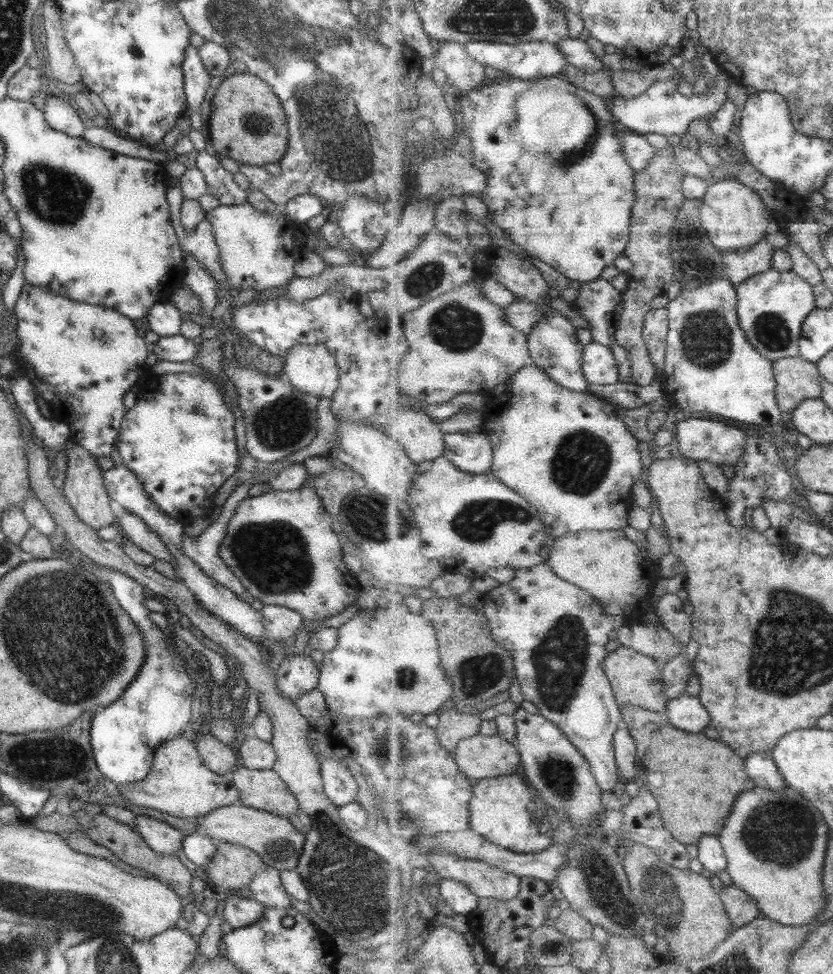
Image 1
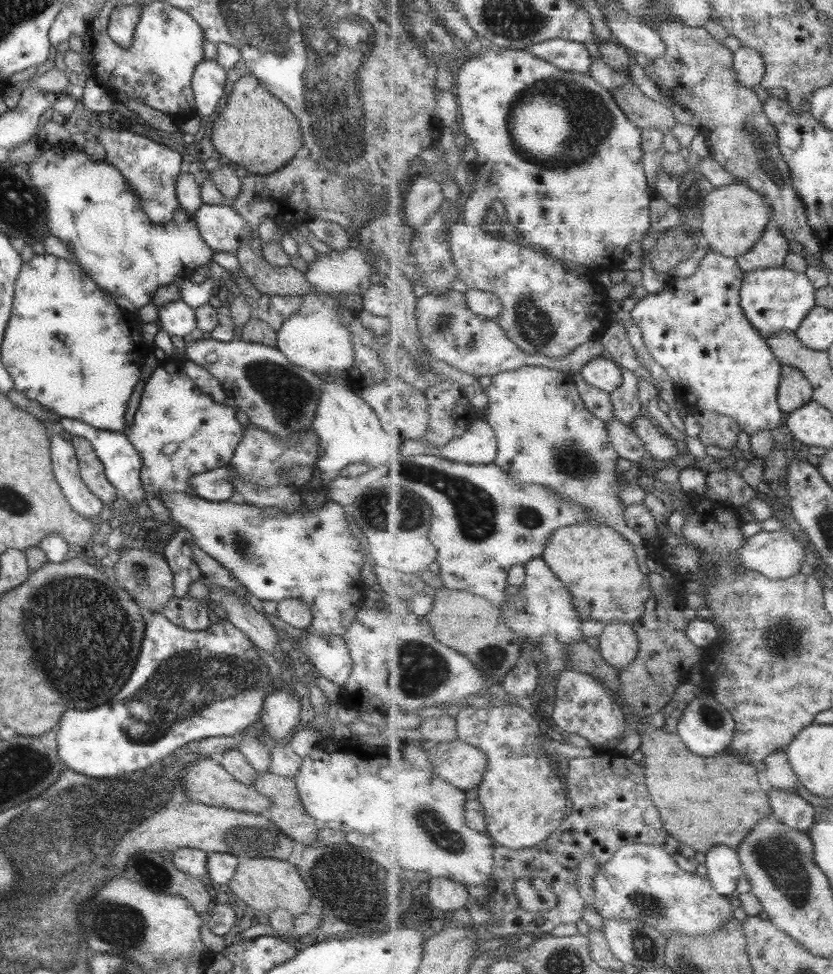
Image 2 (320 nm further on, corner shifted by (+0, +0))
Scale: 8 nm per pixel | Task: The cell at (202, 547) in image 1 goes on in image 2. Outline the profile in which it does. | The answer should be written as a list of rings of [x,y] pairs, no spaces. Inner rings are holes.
[[[60,435],[50,438],[50,465],[55,480],[75,514],[96,520],[101,512],[102,502],[89,492],[78,475],[78,462],[69,441]]]

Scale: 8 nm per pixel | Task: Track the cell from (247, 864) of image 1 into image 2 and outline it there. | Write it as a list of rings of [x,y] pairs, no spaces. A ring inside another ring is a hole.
[[[254,858],[239,860],[231,880],[227,886],[231,892],[231,898],[235,899],[246,909],[259,910],[269,914],[274,910],[283,908],[293,917],[298,917],[306,912],[311,894],[303,882],[299,871],[294,864],[287,859]]]

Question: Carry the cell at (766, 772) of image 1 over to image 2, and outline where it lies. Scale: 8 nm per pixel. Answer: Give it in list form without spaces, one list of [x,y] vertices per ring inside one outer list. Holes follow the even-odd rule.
[[[769,789],[770,803],[775,818],[790,825],[795,830],[810,830],[816,823],[817,810],[811,802],[805,800],[804,791],[787,793],[783,789]]]

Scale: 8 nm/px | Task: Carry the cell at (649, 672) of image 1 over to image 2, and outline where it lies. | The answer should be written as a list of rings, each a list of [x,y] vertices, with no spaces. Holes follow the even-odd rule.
[[[618,621],[609,623],[601,636],[599,652],[607,663],[619,671],[630,667],[640,652],[640,642],[634,626]]]

